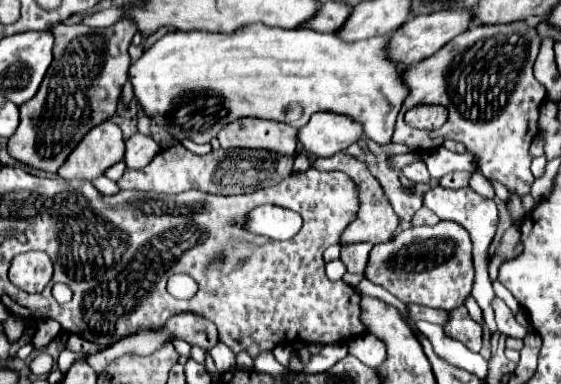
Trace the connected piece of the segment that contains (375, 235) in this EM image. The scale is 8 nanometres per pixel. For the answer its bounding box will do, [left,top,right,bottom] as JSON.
[314,152,398,244]

